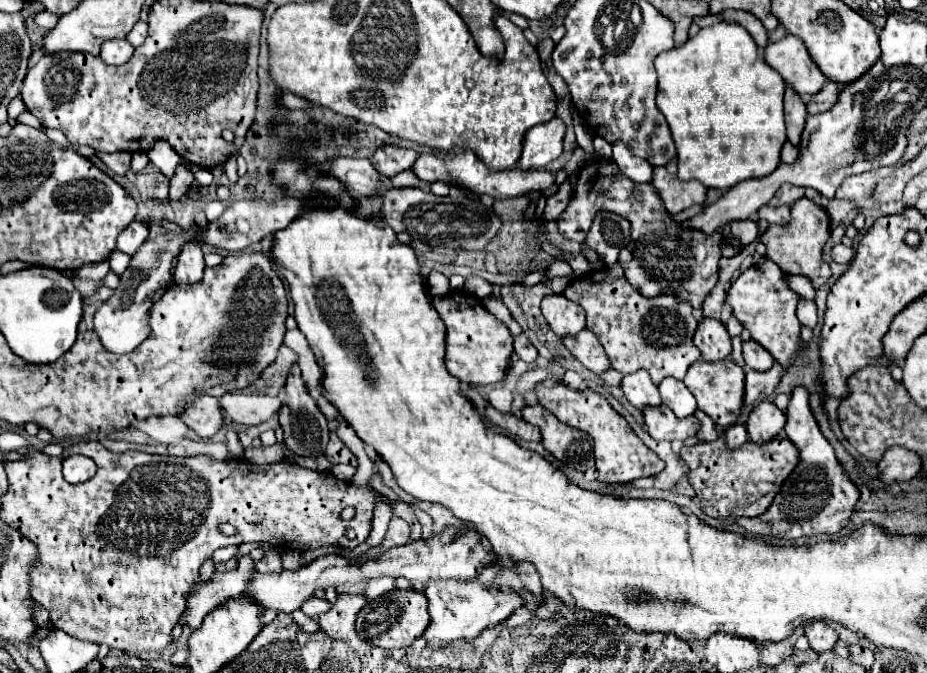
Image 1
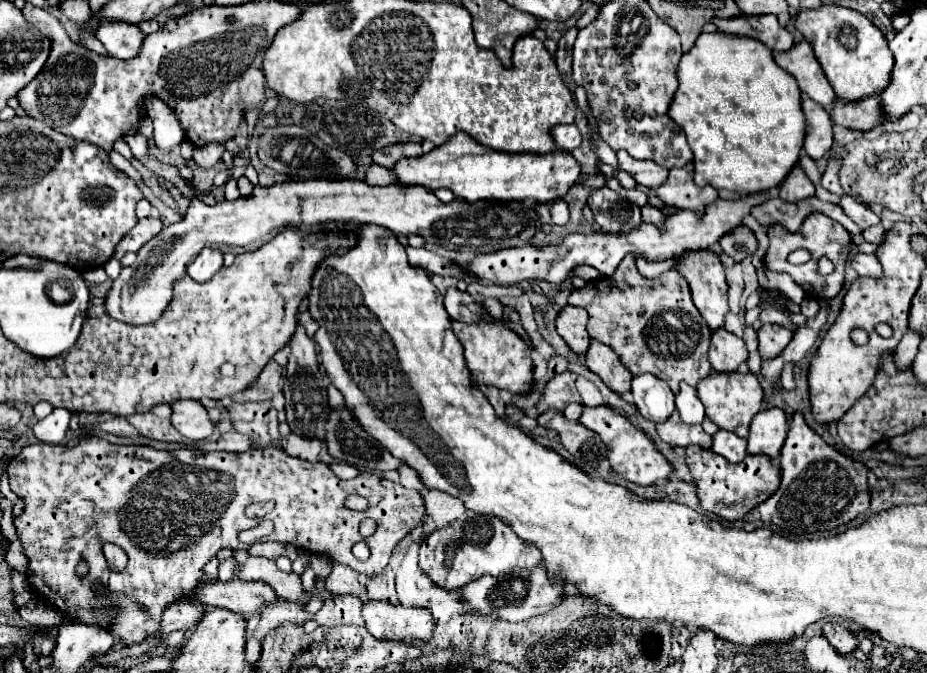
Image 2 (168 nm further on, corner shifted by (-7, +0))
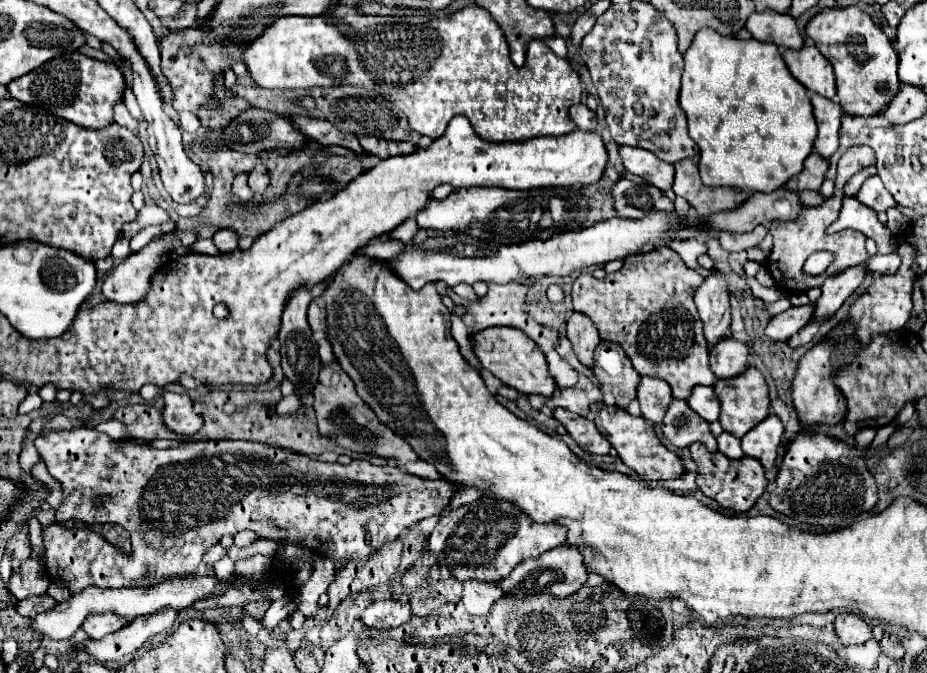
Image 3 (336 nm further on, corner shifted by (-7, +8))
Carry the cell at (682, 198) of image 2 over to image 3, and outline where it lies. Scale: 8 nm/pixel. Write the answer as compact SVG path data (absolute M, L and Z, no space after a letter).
M688 157L676 163L672 191L678 197L684 197L700 217L710 217L712 213L732 209L744 203L744 199L748 197L748 193L736 189L706 187L698 175L698 157Z

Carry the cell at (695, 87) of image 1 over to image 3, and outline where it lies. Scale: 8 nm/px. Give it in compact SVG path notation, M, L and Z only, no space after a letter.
M700 29L690 49L684 53L684 75L680 89L680 107L688 117L688 129L700 147L700 177L708 187L736 187L742 191L774 191L802 171L804 159L812 153L816 121L808 89L800 85L786 69L780 49L768 41L734 39Z

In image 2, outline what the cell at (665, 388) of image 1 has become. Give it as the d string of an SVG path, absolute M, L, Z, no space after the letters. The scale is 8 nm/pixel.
M688 383L680 385L680 393L676 395L676 409L680 411L680 417L684 423L692 425L692 423L702 423L706 413L704 413L704 405L698 399L698 393L694 387L690 387Z

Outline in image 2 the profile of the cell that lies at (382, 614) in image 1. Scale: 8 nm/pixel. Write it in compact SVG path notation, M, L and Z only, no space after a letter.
M368 601L362 607L366 629L376 639L390 641L430 641L434 631L434 617L428 609L402 607L382 601Z

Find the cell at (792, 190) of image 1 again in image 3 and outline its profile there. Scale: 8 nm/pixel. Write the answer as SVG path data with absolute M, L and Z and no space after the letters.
M816 151L808 155L808 159L804 161L804 169L794 177L794 191L804 191L804 189L814 189L818 191L822 181L824 181L824 173L828 169L828 161L824 157L820 157Z

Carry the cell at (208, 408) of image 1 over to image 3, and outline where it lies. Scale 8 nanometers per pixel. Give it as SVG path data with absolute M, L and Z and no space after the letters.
M164 391L162 393L164 397L164 423L176 431L176 433L182 433L182 435L194 435L202 429L204 425L204 417L198 415L194 409L192 409L192 399L190 395L178 395L178 393L170 393L170 391Z

